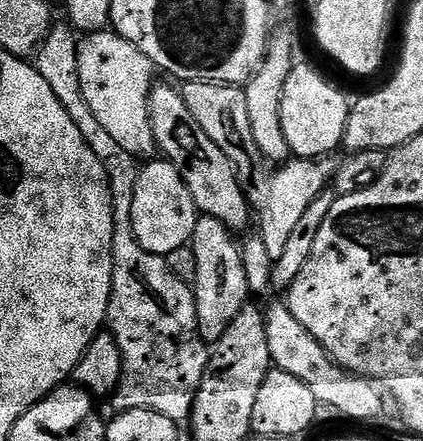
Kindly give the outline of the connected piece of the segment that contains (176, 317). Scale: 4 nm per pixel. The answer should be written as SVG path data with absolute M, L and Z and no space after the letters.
M52 24L47 38L34 54L33 64L41 79L53 87L53 95L61 99L65 111L69 111L69 119L77 123L77 131L85 135L85 143L93 147L93 155L101 159L109 175L115 230L113 283L106 324L117 339L117 347L121 347L123 360L121 383L113 398L114 408L121 413L130 409L148 409L169 415L174 421L186 422L207 370L209 345L199 333L192 286L169 271L165 257L153 255L137 243L133 231L133 191L137 191L140 162L129 151L124 151L105 127L101 127L97 115L93 115L93 107L85 103L81 41L70 24Z

